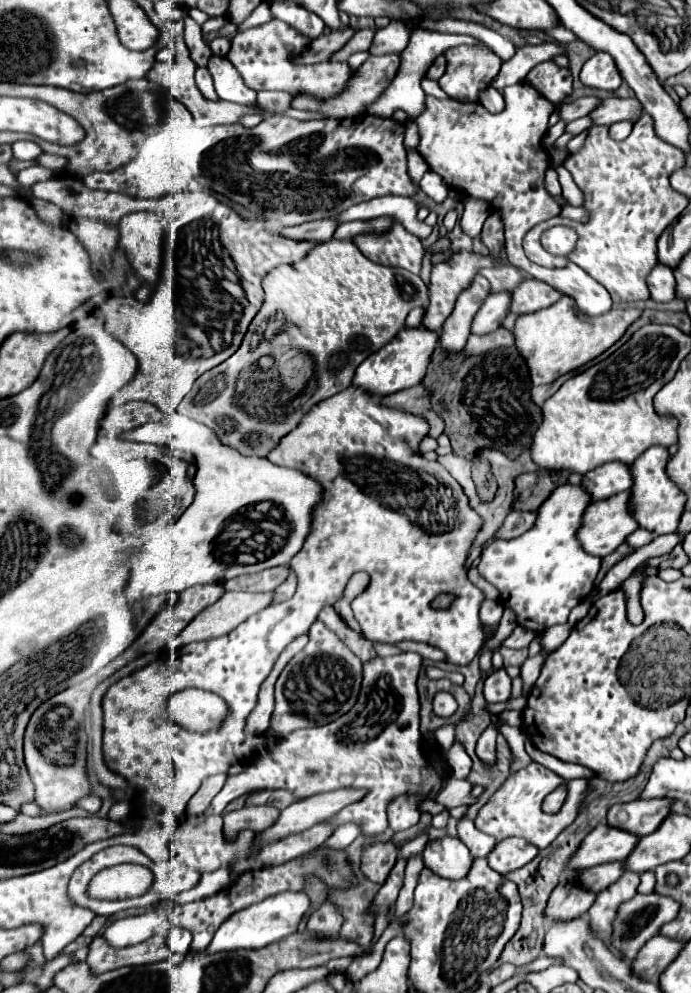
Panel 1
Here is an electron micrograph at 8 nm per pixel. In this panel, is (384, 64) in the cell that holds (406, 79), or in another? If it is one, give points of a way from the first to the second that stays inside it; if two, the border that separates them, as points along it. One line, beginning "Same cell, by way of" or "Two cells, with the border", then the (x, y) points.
Two cells, with the border (365, 114), (367, 107), (371, 103), (377, 102), (377, 99), (380, 99), (384, 92), (388, 90), (393, 79), (396, 79), (400, 67), (400, 54)

